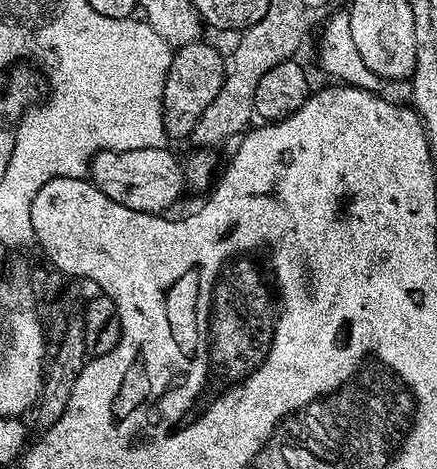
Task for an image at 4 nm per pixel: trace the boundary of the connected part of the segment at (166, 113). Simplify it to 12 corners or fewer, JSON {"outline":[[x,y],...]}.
{"outline":[[212,44],[173,52],[162,98],[171,140],[194,132],[224,85]]}

